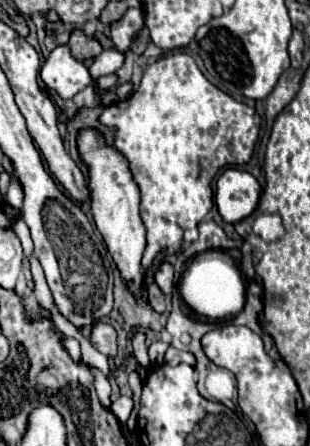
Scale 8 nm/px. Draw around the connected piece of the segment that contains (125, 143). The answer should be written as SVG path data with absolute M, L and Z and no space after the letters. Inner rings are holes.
M186 53L168 55L148 65L142 75L140 87L132 93L132 97L106 107L100 113L98 121L100 125L114 131L114 147L128 161L132 177L140 189L140 215L148 231L148 245L142 259L144 269L152 265L154 257L162 249L168 249L168 253L180 249L184 229L196 227L214 205L212 179L224 167L242 167L244 163L248 163L260 131L260 117L256 115L256 111L214 87L202 75L196 61Z

